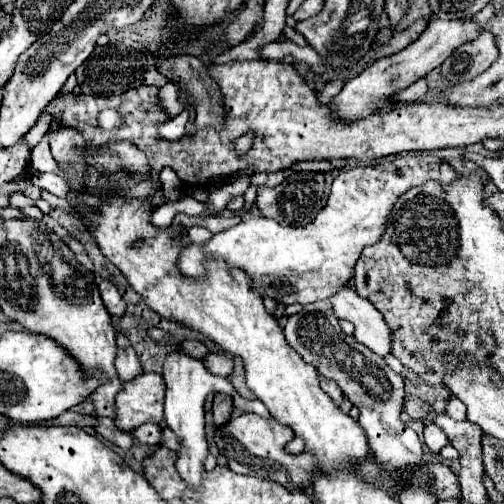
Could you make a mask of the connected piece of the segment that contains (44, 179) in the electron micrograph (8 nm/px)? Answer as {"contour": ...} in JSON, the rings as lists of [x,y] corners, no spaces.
{"contour":[[[36,174],[34,184],[42,190],[48,190],[50,194],[54,194],[58,198],[68,198],[68,184],[64,178],[60,178],[56,174]]]}

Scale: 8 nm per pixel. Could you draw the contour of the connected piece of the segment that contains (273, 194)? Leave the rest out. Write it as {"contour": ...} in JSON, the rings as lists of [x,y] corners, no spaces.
{"contour":[[[292,172],[282,184],[276,188],[260,190],[256,198],[258,210],[280,224],[292,224],[292,226],[306,226],[310,220],[316,218],[316,214],[326,204],[326,174],[324,172]]]}

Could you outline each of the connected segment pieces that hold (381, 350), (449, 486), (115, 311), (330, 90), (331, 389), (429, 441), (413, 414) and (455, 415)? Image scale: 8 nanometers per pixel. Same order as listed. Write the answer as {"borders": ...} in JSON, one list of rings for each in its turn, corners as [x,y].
{"borders":[[[[350,286],[334,292],[328,302],[332,304],[332,312],[338,320],[348,320],[356,326],[354,338],[368,346],[378,356],[390,354],[390,332],[384,324],[384,318],[374,308],[372,302],[358,296],[358,292]]],[[[426,464],[426,468],[428,468],[428,472],[432,472],[432,476],[436,480],[436,496],[440,496],[440,500],[444,500],[444,496],[456,496],[456,492],[460,492],[460,484],[448,466]]],[[[102,280],[102,282],[100,282],[100,286],[98,286],[98,290],[100,290],[102,302],[104,302],[106,310],[110,312],[110,316],[120,318],[120,316],[124,314],[124,310],[126,310],[126,304],[124,304],[122,296],[118,294],[116,286],[114,286],[110,280]]],[[[334,78],[334,80],[330,80],[330,82],[326,84],[326,88],[318,94],[318,100],[320,100],[322,104],[328,104],[328,102],[342,90],[344,84],[346,84],[346,78]]],[[[320,376],[320,386],[336,404],[342,402],[342,392],[340,392],[340,388],[338,388],[338,384],[334,380],[328,380],[326,376]]],[[[426,426],[424,428],[424,442],[432,452],[440,452],[444,446],[448,446],[448,438],[438,426]]],[[[418,398],[408,400],[406,406],[404,406],[404,412],[406,412],[410,418],[418,418],[418,420],[422,420],[424,416],[428,416],[428,410],[430,410],[430,406],[428,406],[426,402],[418,400]]],[[[452,396],[452,398],[446,402],[445,413],[456,421],[464,421],[467,419],[466,406],[464,406],[456,396]]]]}

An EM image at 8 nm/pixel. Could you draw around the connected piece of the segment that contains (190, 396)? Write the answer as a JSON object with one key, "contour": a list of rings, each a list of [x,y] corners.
{"contour":[[[180,350],[168,354],[168,358],[164,360],[162,376],[166,380],[164,420],[180,442],[180,448],[176,450],[176,470],[188,488],[202,490],[204,460],[208,456],[208,442],[204,434],[204,404],[206,404],[208,394],[218,392],[218,390],[234,390],[234,386],[226,378],[218,378],[210,374],[200,360],[184,356],[184,352]]]}

